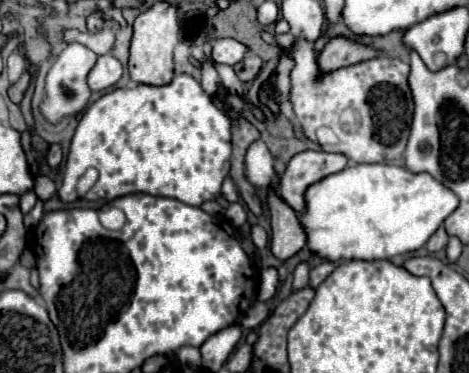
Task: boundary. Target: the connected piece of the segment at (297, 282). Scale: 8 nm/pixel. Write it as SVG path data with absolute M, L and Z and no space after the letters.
M302 262L296 266L294 270L294 288L304 288L308 284L308 278L310 278L310 264Z

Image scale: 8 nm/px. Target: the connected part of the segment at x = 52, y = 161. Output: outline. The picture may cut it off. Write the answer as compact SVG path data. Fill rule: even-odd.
M50 144L50 150L46 154L46 160L48 160L50 170L56 170L58 168L58 164L62 160L62 148L60 148L60 144Z

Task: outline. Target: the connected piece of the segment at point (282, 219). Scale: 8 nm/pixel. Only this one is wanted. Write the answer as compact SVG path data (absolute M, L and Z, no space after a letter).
M272 188L268 192L268 206L272 214L272 252L284 254L278 258L286 260L294 256L298 250L302 250L308 238L298 214L280 196L276 196Z

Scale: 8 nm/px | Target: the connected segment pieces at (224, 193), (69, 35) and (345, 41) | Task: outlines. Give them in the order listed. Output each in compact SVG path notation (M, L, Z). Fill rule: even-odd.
M227 177L222 184L221 196L229 203L237 202L240 198L238 189L230 177Z
M68 28L62 32L62 40L76 40L80 44L86 44L92 52L96 52L98 56L100 54L106 54L112 50L114 46L114 32L110 28L104 28L100 32L80 32L80 30L74 30L74 28Z
M334 36L328 40L324 50L320 52L320 68L324 72L344 68L362 60L370 60L380 52L368 44L360 44L346 36Z

